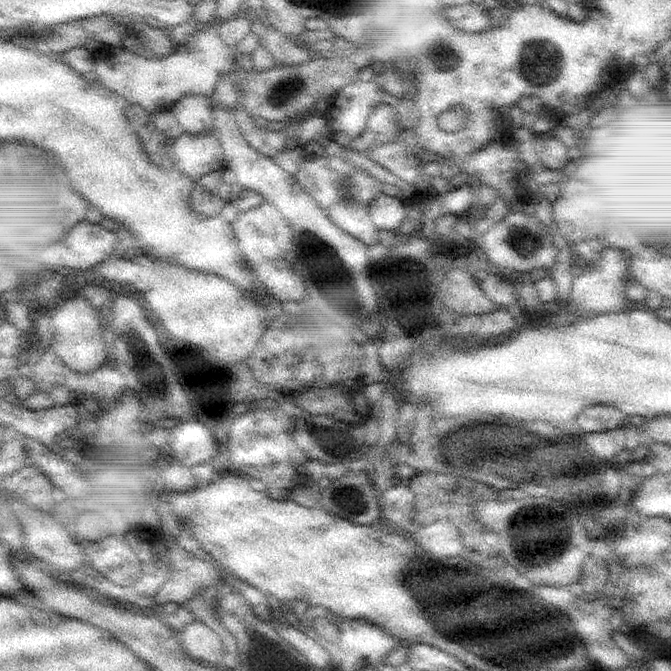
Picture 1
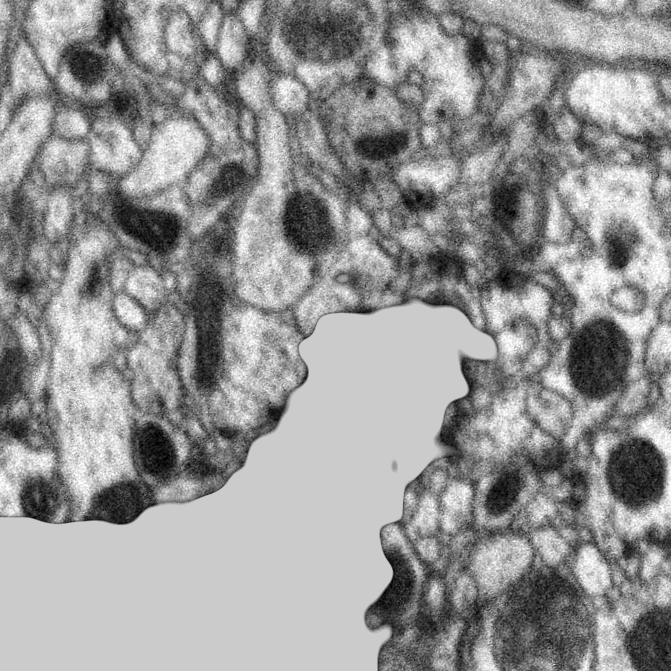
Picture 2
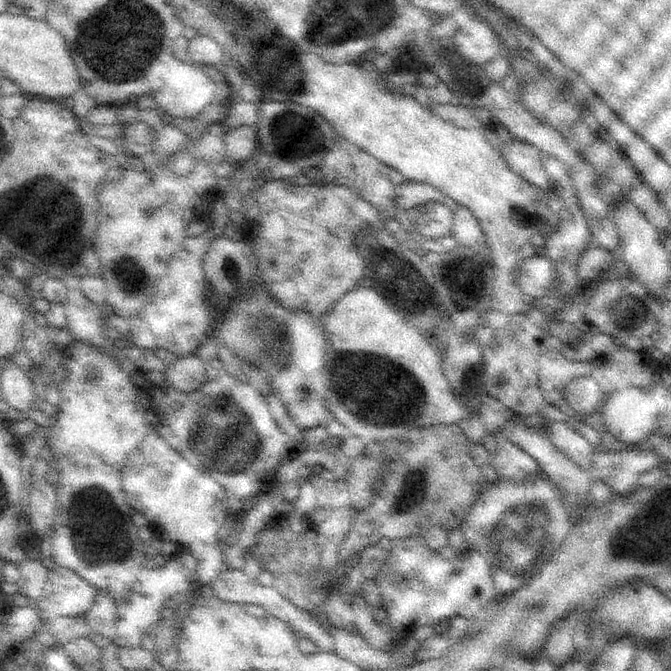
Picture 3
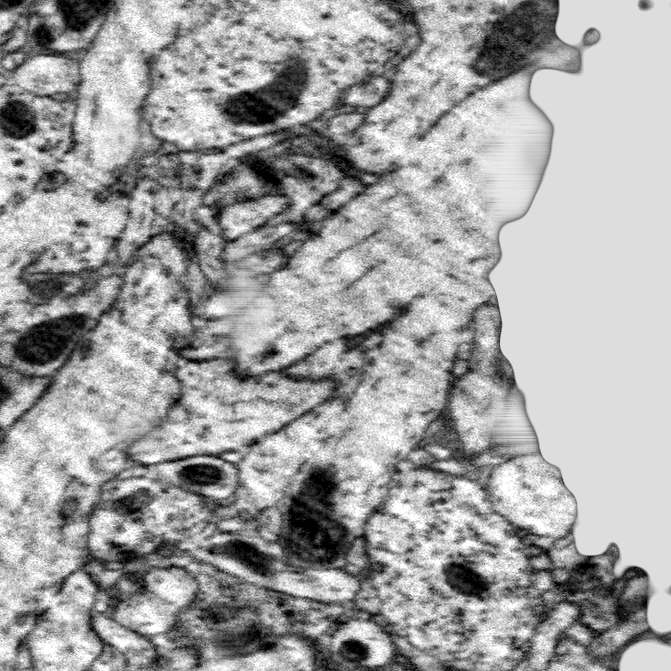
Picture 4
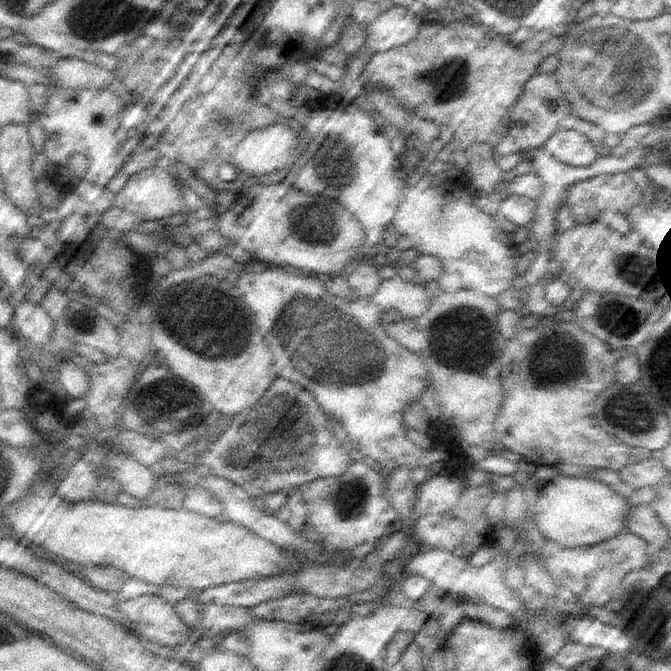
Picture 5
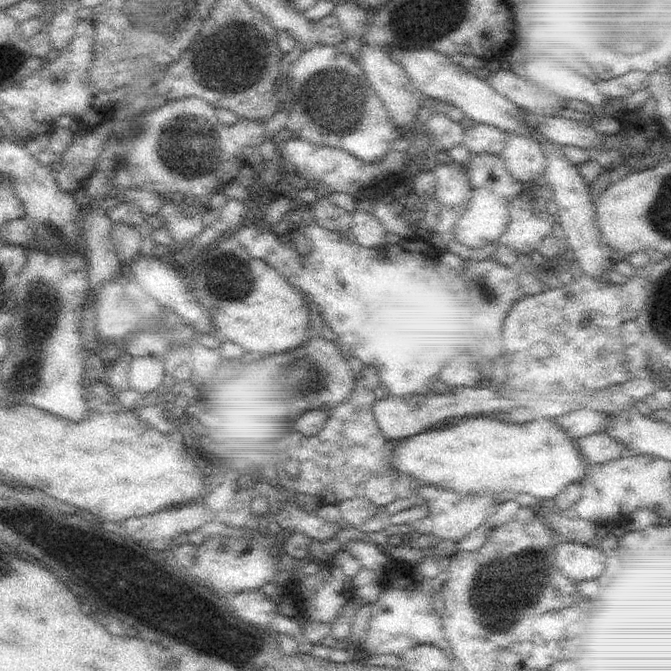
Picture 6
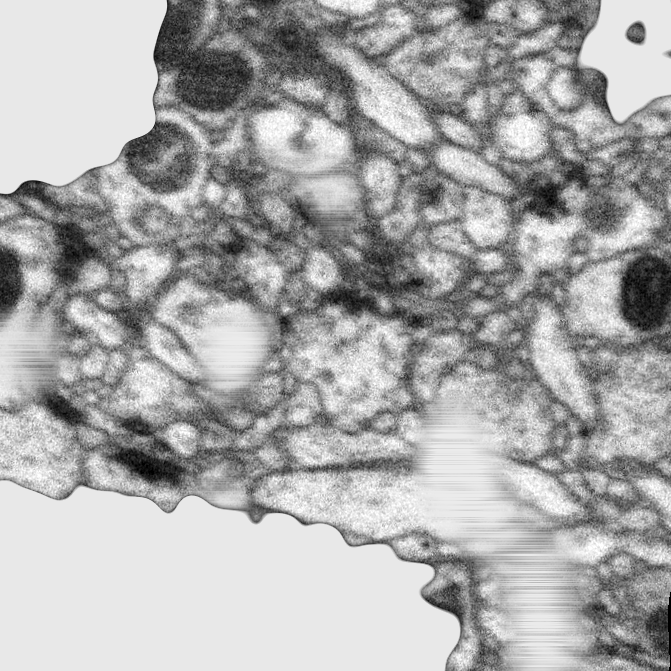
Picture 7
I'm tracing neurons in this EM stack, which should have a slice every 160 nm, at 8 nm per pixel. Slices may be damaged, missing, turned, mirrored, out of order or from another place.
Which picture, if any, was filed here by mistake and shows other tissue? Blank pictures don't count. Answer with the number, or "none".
4

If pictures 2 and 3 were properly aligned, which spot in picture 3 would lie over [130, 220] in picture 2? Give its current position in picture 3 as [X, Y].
[498, 248]

